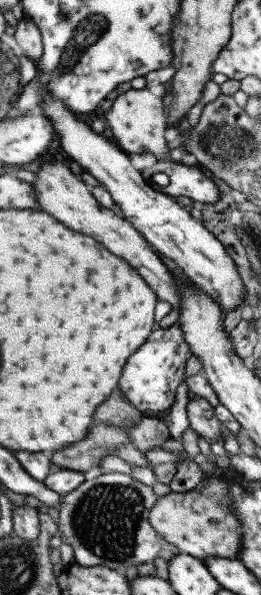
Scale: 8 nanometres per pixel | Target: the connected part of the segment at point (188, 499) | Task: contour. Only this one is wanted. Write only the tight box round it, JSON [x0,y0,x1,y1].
[147,470,241,561]

